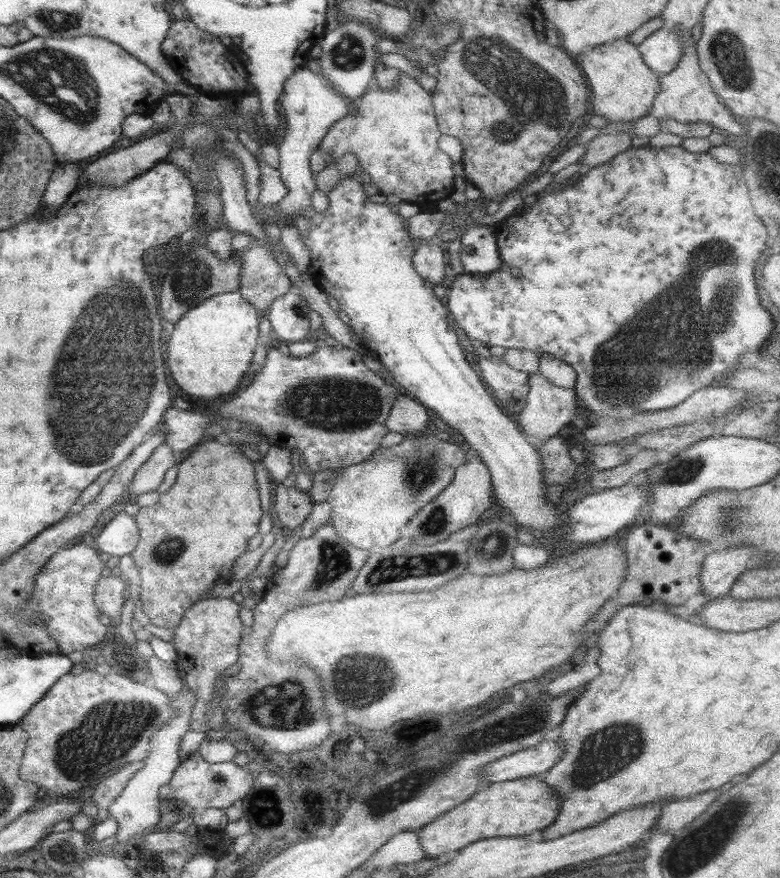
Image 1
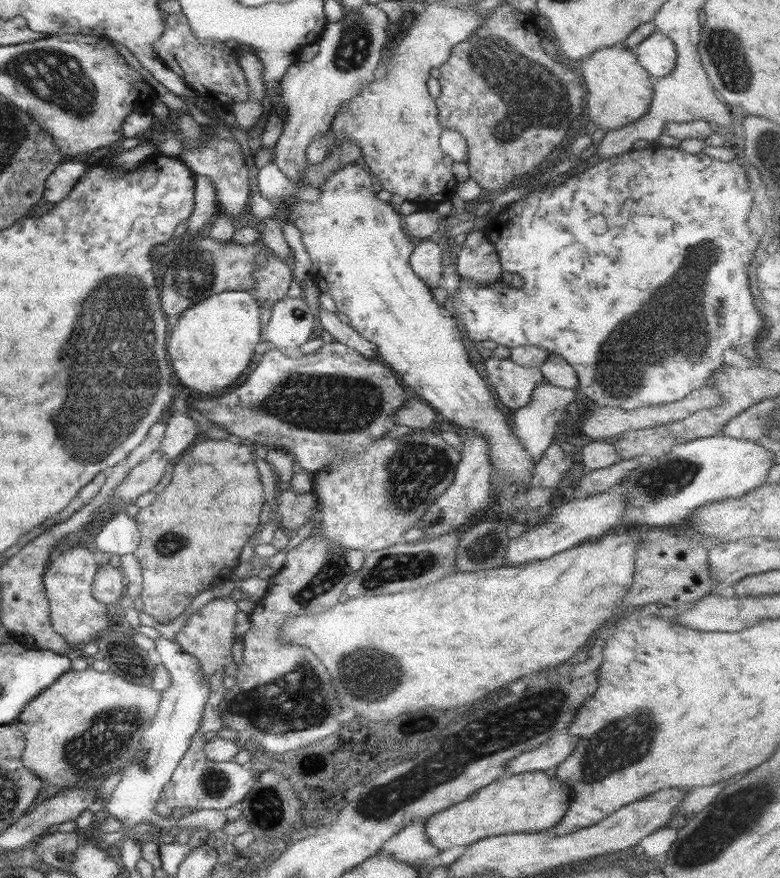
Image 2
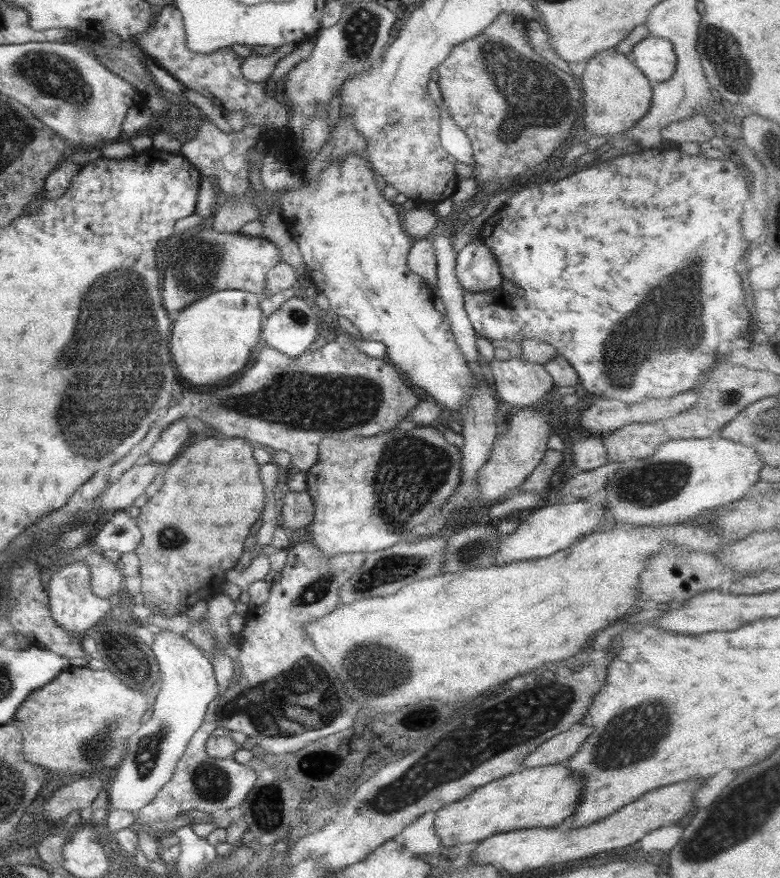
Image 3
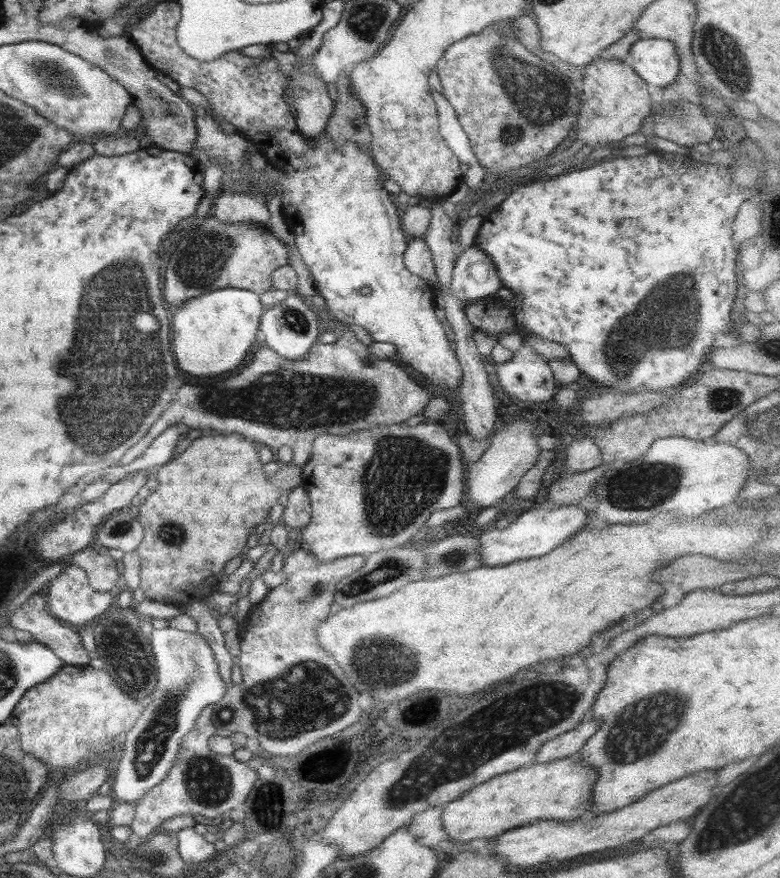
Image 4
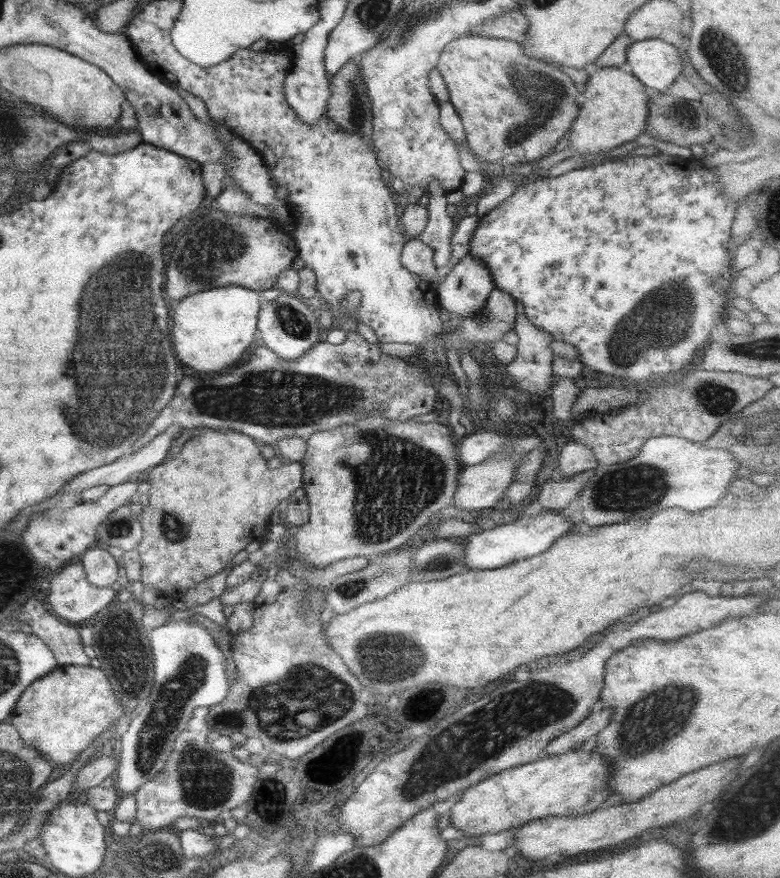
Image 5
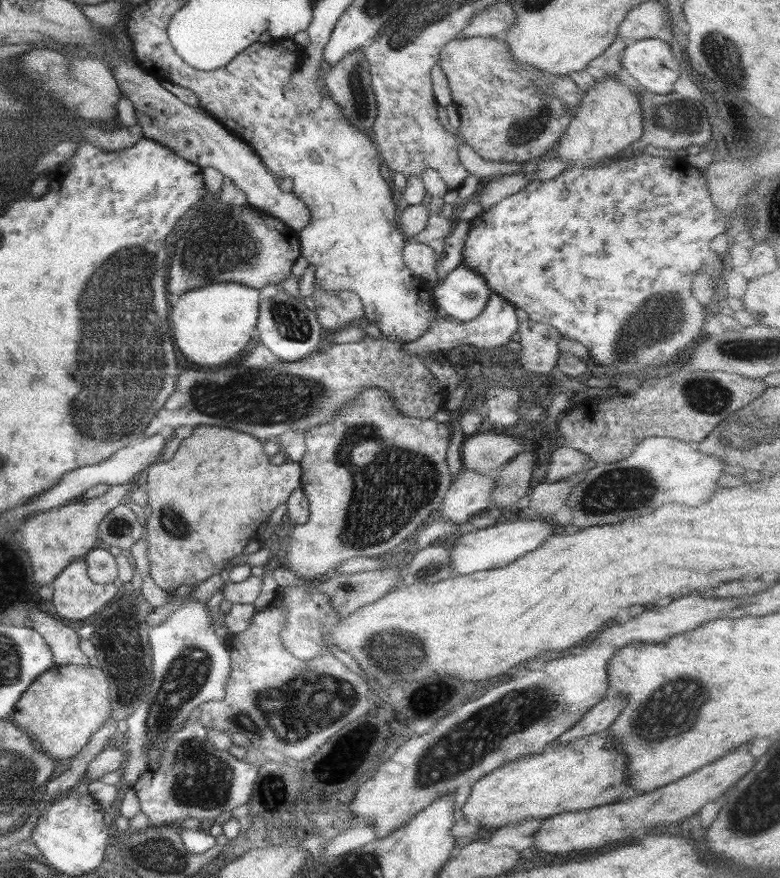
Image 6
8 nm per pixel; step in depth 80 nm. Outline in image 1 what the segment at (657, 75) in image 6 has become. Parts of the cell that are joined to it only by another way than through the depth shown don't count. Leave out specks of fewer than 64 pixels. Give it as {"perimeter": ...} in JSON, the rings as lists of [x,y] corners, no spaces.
{"perimeter":[[[663,26],[647,36],[637,49],[647,66],[660,76],[676,68],[685,52],[685,44],[680,31]]]}

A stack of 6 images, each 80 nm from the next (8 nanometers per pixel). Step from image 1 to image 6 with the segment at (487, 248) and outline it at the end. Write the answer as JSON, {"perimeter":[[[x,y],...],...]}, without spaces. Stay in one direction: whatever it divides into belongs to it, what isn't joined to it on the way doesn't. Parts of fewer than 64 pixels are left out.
{"perimeter":[[[460,263],[432,291],[432,299],[447,317],[460,322],[476,318],[492,294],[484,277]]]}

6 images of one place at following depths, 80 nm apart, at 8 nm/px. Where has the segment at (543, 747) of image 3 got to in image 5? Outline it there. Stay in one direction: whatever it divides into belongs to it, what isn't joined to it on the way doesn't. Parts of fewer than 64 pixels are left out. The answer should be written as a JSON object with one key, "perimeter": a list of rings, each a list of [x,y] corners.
{"perimeter":[[[597,705],[577,727],[553,738],[545,748],[546,755],[559,755],[588,743],[610,722],[610,719],[611,710],[607,706]]]}

